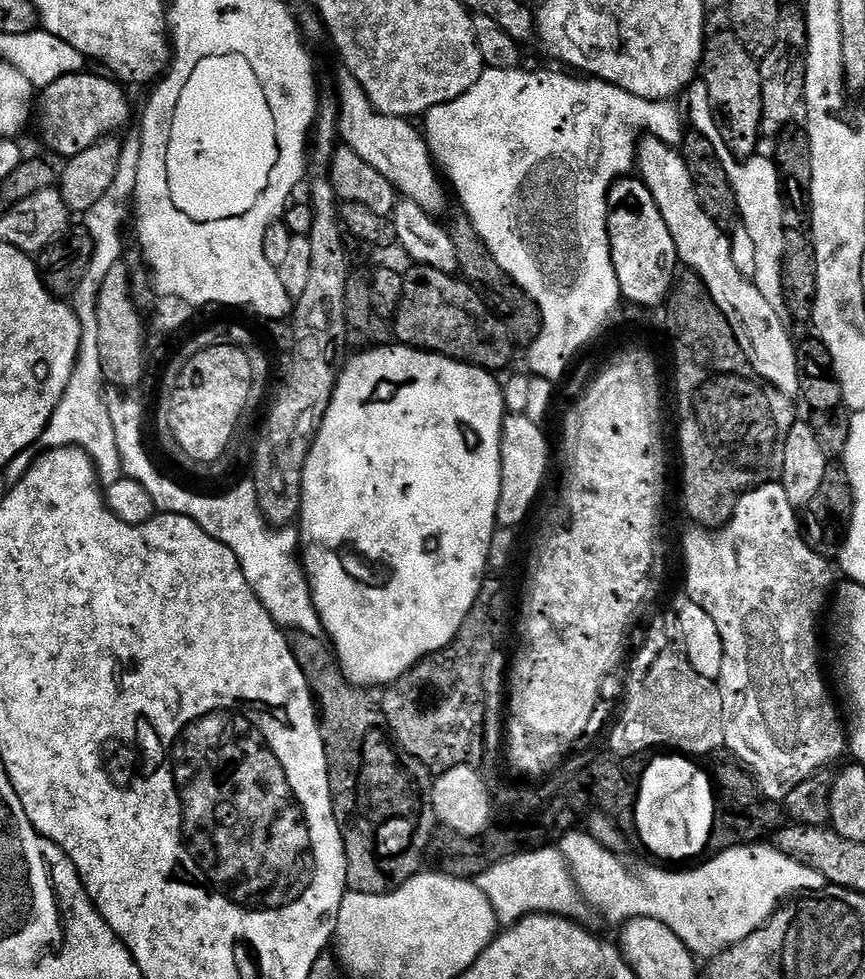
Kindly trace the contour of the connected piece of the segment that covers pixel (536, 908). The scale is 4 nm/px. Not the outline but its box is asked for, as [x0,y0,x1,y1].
[475,830,826,958]

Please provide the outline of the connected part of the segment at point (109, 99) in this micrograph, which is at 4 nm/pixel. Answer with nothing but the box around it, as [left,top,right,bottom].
[34,72,130,158]

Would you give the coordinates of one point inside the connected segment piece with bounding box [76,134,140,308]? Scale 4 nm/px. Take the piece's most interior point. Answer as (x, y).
(104, 221)

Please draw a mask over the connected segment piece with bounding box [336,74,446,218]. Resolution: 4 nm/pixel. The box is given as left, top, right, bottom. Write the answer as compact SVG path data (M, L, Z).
M341 76L336 113L339 143L358 154L358 158L362 158L362 162L369 169L373 168L382 179L389 180L404 195L401 197L407 203L418 205L433 218L439 217L438 214L446 204L443 196L445 185L438 175L437 165L429 153L428 141L424 139L421 129L417 125L415 128L412 125L415 123L409 122L403 116L387 116L377 112L366 98L360 83L353 76Z

